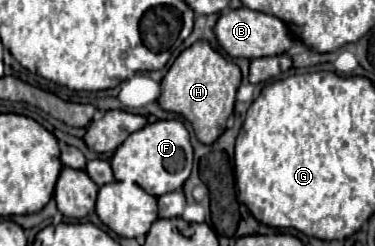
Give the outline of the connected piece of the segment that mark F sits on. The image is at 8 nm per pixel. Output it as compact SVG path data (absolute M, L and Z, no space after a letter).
M157 120L143 126L139 132L127 136L127 140L115 150L111 168L115 180L133 180L151 196L163 196L165 192L181 190L191 174L193 150L189 132L179 120Z

